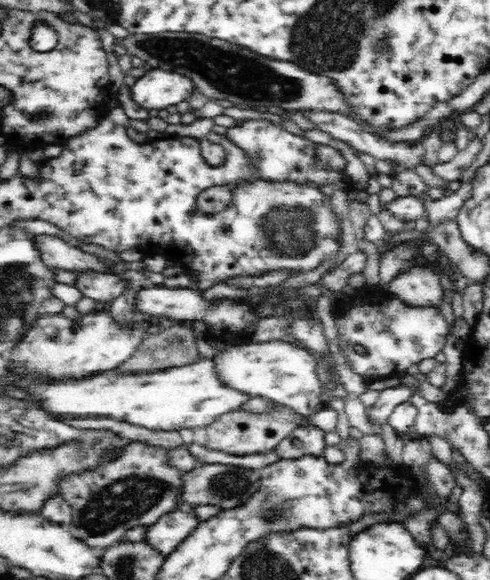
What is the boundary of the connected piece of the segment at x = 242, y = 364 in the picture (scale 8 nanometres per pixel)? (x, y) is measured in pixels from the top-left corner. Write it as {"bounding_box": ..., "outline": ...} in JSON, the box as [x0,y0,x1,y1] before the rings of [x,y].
{"bounding_box":[212,340,324,416],"outline":[[[272,340],[261,344],[245,341],[241,346],[229,346],[223,352],[216,352],[212,360],[215,376],[223,386],[249,397],[261,394],[261,397],[269,397],[295,413],[307,416],[323,407],[320,396],[324,389],[317,376],[317,357],[309,349]]]}

